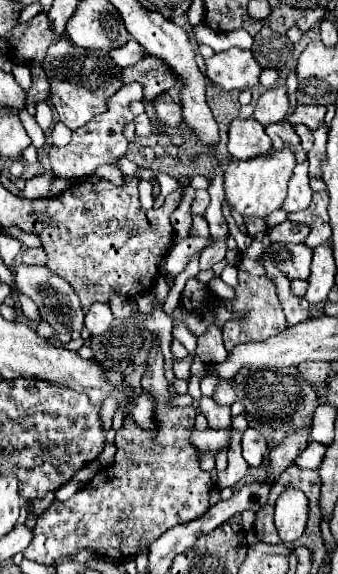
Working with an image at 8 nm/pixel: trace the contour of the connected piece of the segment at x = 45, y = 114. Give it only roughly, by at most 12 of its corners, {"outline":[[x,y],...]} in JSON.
{"outline":[[45,101],[36,104],[35,119],[44,132],[52,127],[52,110]]}

